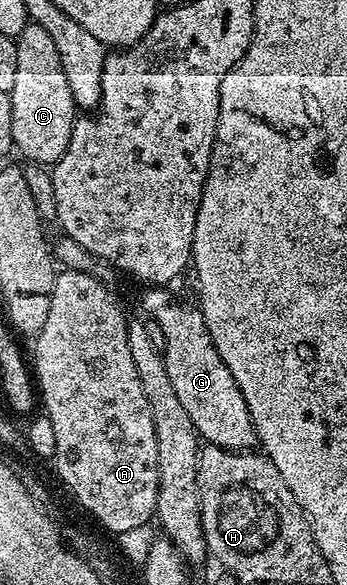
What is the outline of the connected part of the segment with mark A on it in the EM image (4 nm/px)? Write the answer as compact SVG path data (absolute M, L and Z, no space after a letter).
M65 269L57 273L56 283L50 296L50 312L46 312L46 324L42 324L39 334L35 335L36 366L34 362L34 378L38 383L38 398L42 403L43 413L54 424L54 440L56 441L56 457L54 465L60 473L62 481L68 485L68 490L80 501L84 510L89 510L112 536L127 532L132 528L147 526L153 521L158 500L158 436L154 436L154 420L150 416L150 404L146 404L146 392L142 392L142 380L138 380L138 371L134 368L134 360L130 356L128 343L129 315L124 315L122 307L116 303L116 298L100 283L99 277L83 274L77 270Z

